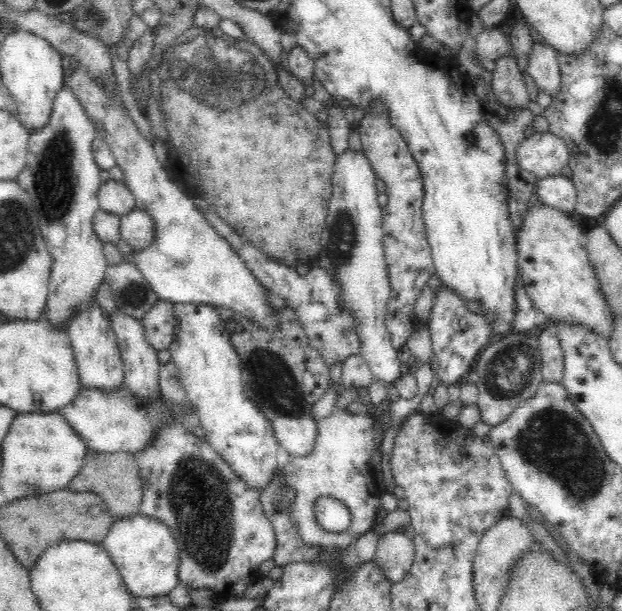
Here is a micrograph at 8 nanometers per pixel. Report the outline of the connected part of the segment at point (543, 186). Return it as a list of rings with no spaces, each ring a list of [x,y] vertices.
[[[549,176],[538,180],[535,198],[544,206],[565,214],[573,214],[576,204],[576,188],[565,176]]]

